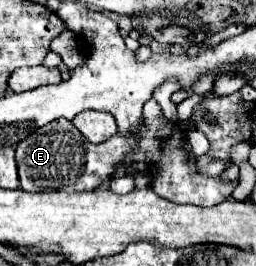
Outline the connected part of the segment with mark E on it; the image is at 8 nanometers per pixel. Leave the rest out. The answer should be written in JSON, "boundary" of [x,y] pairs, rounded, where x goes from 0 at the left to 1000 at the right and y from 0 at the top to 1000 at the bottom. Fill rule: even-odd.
{"boundary":[[[594,372],[563,395],[555,462],[508,500],[461,492],[406,538],[352,538],[266,447],[219,447],[125,508],[109,508],[63,553],[63,613],[78,658],[78,703],[94,718],[367,718],[484,613],[484,590],[508,590],[531,613],[563,613],[594,643],[594,718],[680,763],[750,763],[781,778],[828,778],[898,741],[930,680],[867,680],[859,665],[805,665],[773,643],[766,583],[727,553],[719,485],[656,455],[617,387]]]}

